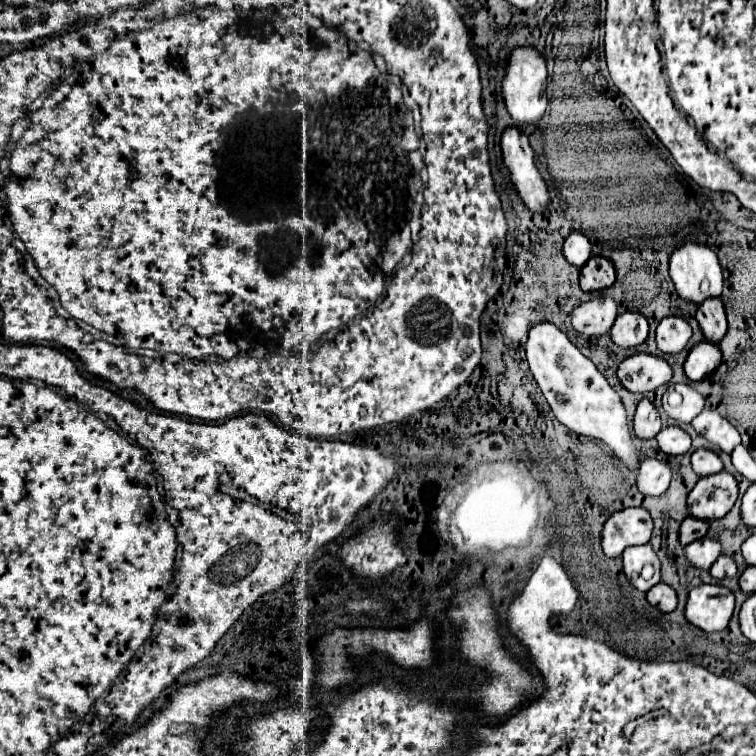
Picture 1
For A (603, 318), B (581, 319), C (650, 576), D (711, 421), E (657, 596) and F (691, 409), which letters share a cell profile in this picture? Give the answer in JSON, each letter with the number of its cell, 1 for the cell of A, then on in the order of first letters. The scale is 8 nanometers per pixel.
{"A":1,"B":1,"C":2,"D":3,"E":4,"F":5}

